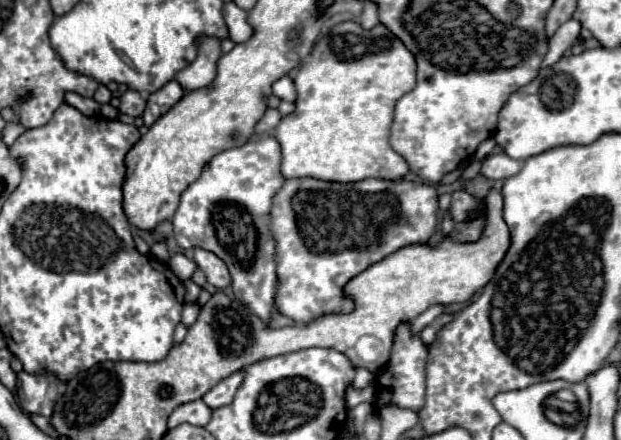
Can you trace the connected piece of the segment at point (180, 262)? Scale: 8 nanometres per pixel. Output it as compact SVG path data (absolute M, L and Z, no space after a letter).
M173 254L168 261L168 266L181 281L190 279L197 268L196 263L185 254Z

